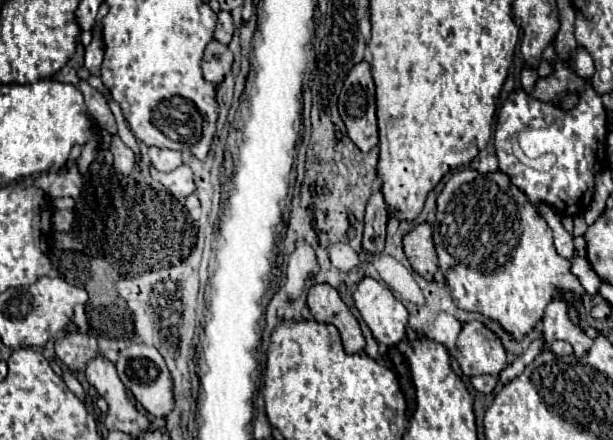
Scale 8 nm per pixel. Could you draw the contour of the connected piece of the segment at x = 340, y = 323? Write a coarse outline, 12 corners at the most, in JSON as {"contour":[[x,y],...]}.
{"contour":[[313,284],[307,306],[317,322],[341,332],[347,352],[361,352],[357,318],[329,284]]}

